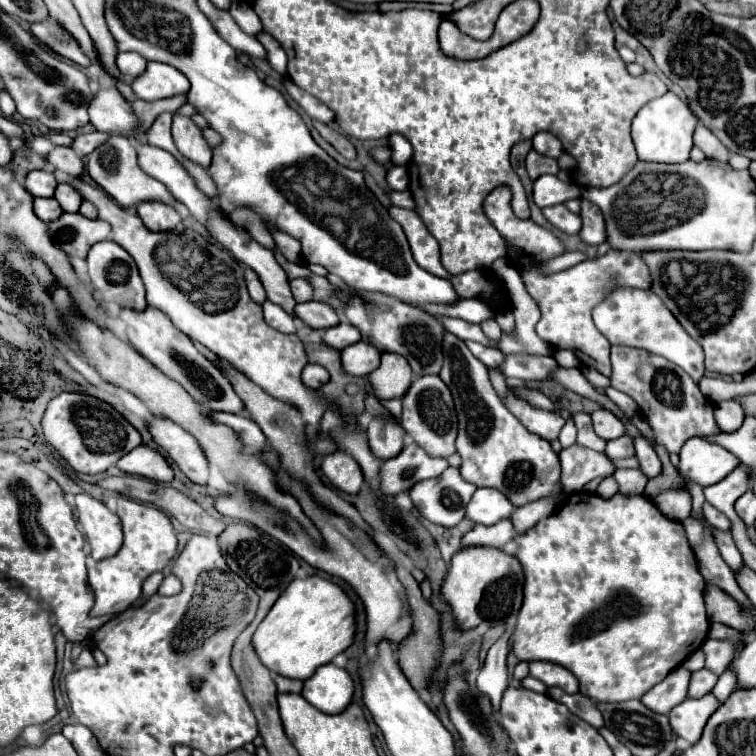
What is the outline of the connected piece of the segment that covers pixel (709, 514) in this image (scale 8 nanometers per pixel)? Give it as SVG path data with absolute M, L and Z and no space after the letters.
M704 503L704 517L706 521L714 527L714 529L720 529L720 531L730 531L730 519L724 517L720 511L716 511L712 505Z

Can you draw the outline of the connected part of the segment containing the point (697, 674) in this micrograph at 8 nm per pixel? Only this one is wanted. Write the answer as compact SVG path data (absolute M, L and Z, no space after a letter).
M706 667L700 669L700 671L694 671L692 673L692 679L690 679L690 689L688 689L688 697L702 697L706 693L712 691L712 687L716 685L718 681L718 675L708 671Z

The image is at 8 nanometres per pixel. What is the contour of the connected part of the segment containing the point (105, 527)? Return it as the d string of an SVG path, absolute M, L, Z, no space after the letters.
M86 493L76 495L76 507L78 507L78 521L84 527L86 537L90 539L88 541L92 547L90 555L96 561L112 557L122 545L118 515L110 513L104 503L96 501Z

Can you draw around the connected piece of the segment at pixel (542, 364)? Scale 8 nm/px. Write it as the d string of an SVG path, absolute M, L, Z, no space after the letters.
M504 355L504 363L500 365L506 379L520 379L520 381L544 381L550 379L552 369L556 367L554 357L524 357L524 355Z

